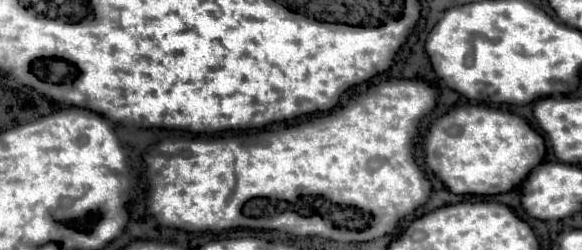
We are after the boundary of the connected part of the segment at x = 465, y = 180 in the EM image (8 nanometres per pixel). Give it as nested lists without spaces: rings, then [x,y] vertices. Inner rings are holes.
[[[466,105],[456,107],[454,111],[446,113],[438,119],[438,123],[432,123],[424,141],[424,155],[428,167],[434,171],[438,179],[452,191],[452,193],[470,193],[470,195],[498,195],[508,193],[514,187],[518,187],[530,169],[536,169],[544,155],[546,155],[546,143],[538,131],[530,127],[530,123],[524,117],[518,117],[516,113],[508,113],[502,109],[486,107],[486,105]],[[458,127],[460,133],[452,135],[450,129]]]

